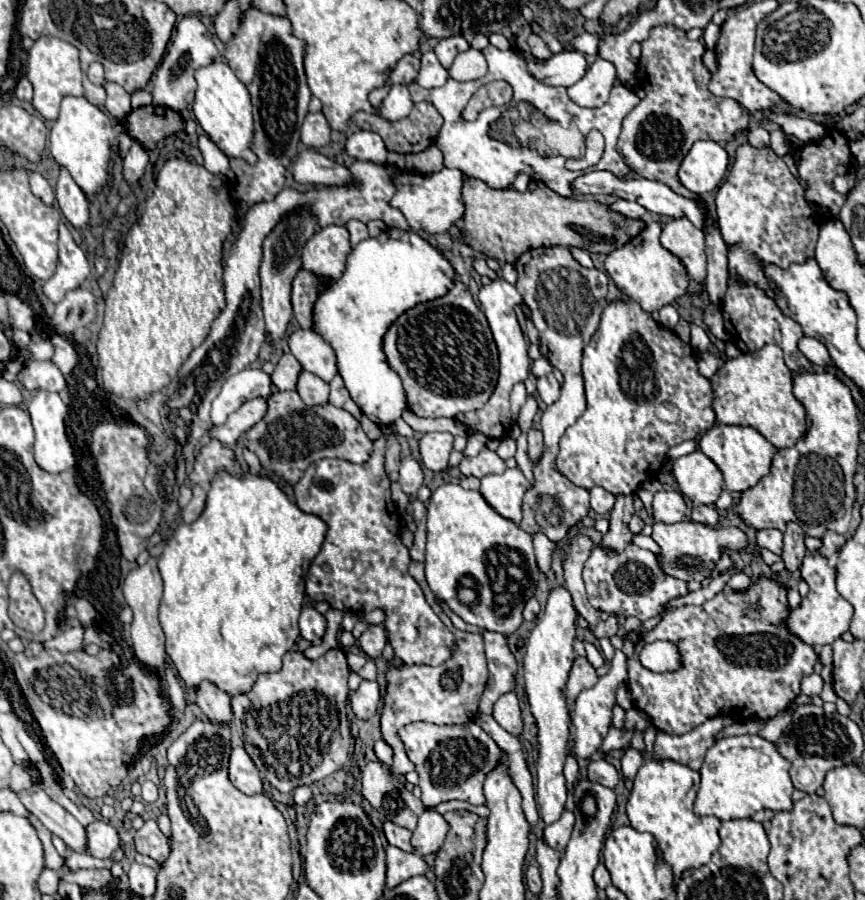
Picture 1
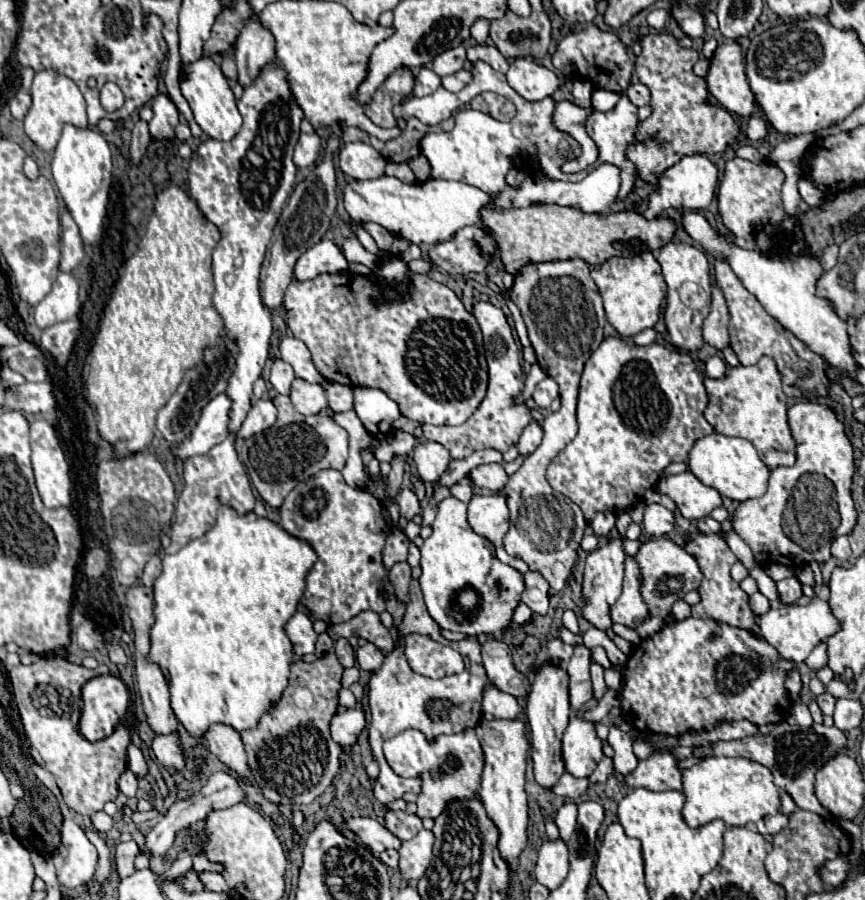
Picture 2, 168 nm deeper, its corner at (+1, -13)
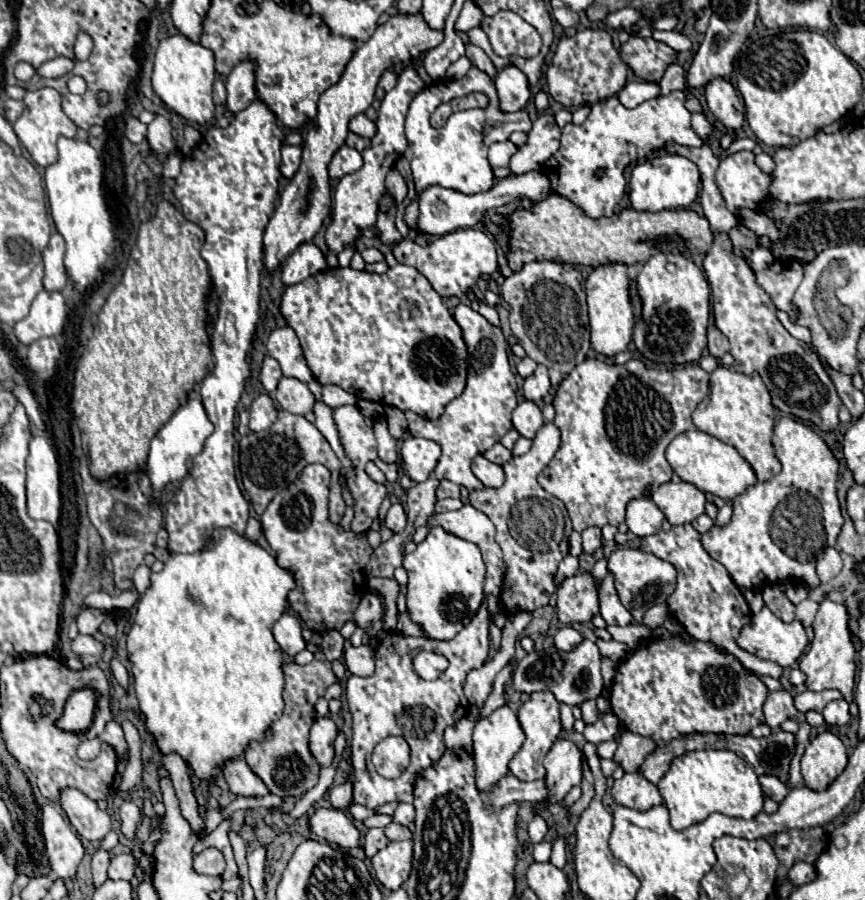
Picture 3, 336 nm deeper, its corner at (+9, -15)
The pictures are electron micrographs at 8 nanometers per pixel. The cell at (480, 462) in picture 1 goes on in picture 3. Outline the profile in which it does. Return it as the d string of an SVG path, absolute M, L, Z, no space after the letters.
M481 454L473 458L471 470L489 488L499 488L503 484L503 478L505 478L503 476L503 468L499 464L493 464L493 462L485 460Z

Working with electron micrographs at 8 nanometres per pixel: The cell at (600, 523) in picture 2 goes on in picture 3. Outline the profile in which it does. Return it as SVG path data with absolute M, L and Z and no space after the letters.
M597 526L587 528L583 532L583 550L587 554L593 554L599 546L601 546L601 528L597 528Z

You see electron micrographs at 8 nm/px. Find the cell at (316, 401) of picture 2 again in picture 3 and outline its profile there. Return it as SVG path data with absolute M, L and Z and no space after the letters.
M281 378L277 386L277 402L281 408L285 408L291 414L305 416L313 410L315 398L307 384L295 380L295 378Z

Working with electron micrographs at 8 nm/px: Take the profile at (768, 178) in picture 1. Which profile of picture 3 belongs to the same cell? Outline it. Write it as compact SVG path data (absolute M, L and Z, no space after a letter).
M735 152L721 160L715 182L731 214L739 216L741 208L757 210L769 200L771 174L765 174L757 164L753 152Z

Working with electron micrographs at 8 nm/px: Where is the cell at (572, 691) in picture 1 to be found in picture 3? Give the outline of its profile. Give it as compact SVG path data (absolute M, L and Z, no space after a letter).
M571 626L561 628L561 630L555 634L555 646L557 646L559 650L563 650L563 652L571 652L573 648L577 648L577 646L581 644L581 640L583 640L583 636L581 636L575 628L571 628Z

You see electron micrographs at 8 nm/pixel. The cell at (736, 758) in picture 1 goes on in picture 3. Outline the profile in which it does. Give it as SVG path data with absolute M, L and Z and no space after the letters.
M701 750L675 758L671 770L661 778L659 790L671 812L673 830L685 830L691 824L703 822L713 812L751 820L763 810L763 790L757 774L751 764L731 750Z

